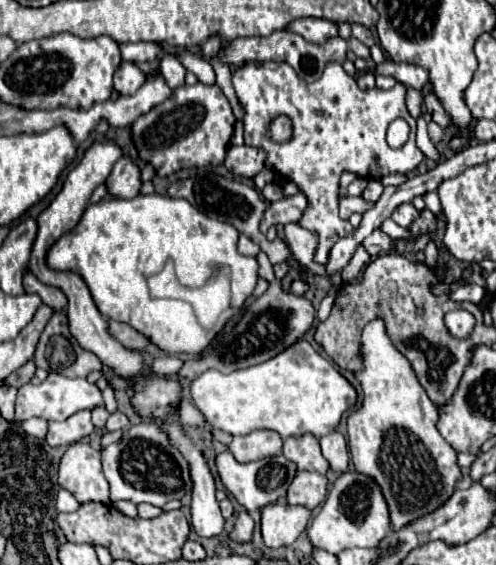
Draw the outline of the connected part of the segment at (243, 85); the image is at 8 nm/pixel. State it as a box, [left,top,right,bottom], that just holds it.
[232,63,424,263]

